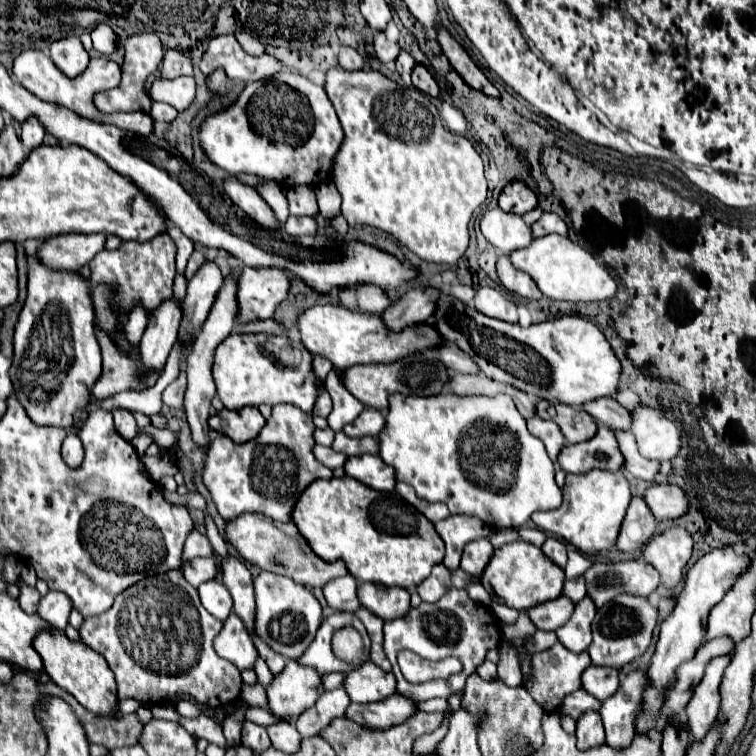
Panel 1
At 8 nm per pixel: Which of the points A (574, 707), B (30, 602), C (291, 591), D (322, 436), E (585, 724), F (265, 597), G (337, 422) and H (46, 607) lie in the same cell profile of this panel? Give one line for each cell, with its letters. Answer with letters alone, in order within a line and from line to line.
A
B
C F
D
E
G
H

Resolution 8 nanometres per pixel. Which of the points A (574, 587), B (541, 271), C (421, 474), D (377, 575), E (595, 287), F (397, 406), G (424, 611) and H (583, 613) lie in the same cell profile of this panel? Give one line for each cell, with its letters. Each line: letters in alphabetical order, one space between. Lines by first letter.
A
B E
C F
D
G
H

